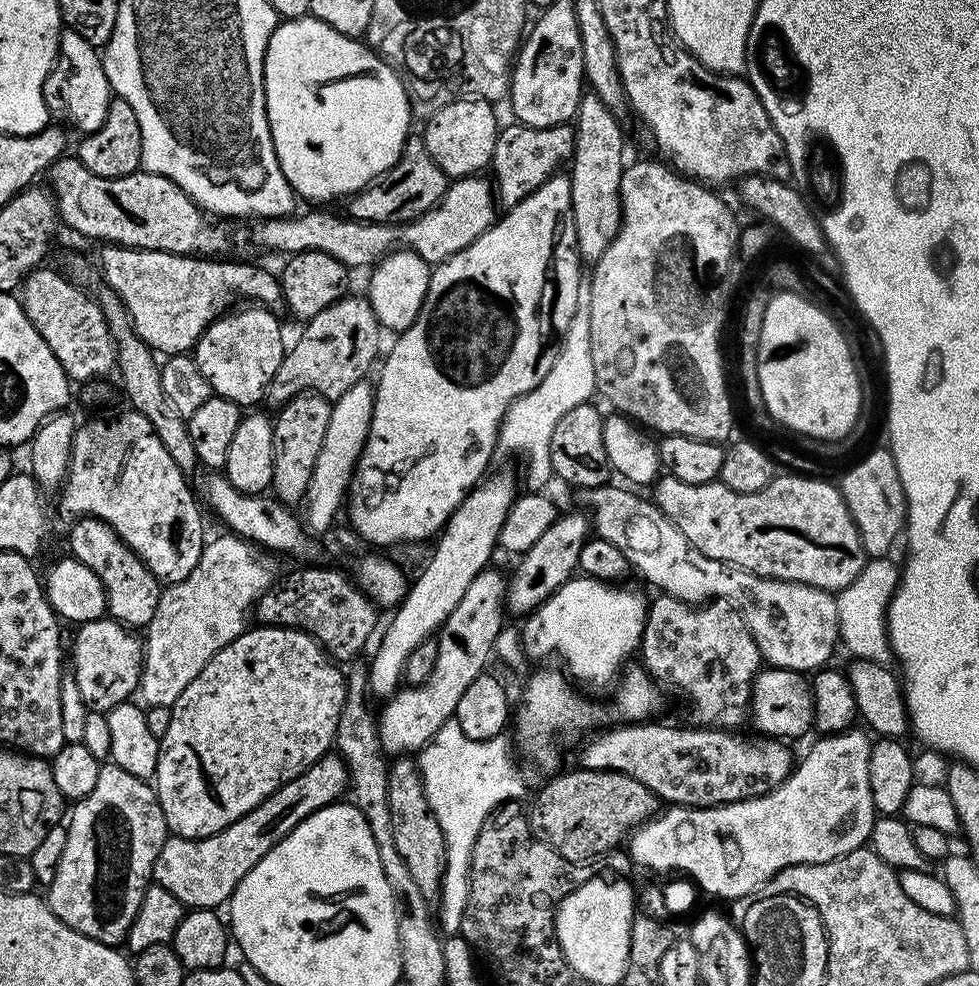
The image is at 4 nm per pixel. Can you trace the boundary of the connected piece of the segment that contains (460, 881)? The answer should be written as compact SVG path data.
M453 718L445 722L434 738L430 738L418 756L430 810L434 810L434 818L438 818L438 826L442 826L442 834L446 838L448 853L438 901L438 924L448 934L456 934L460 930L468 897L470 858L486 818L507 800L523 797L524 776L512 761L514 748L506 737L501 734L489 740L469 738Z

